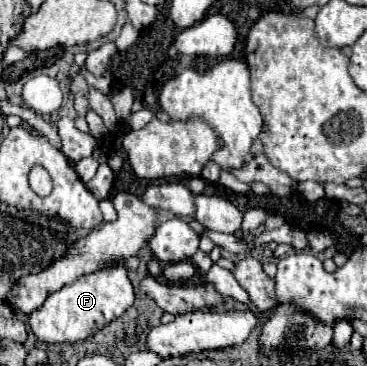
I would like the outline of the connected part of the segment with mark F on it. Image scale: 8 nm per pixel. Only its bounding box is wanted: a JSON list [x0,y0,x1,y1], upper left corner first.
[28,267,134,343]

